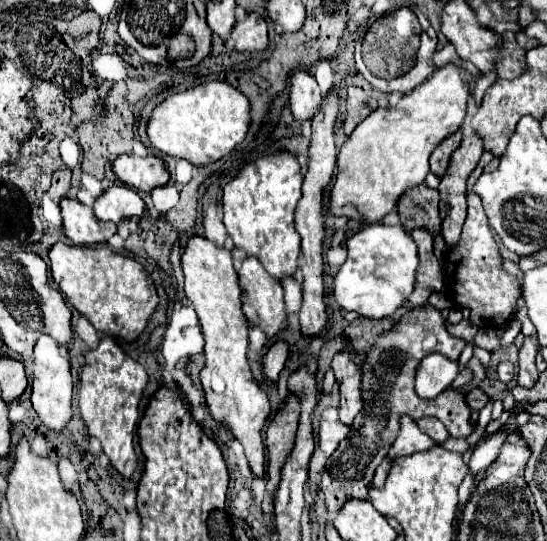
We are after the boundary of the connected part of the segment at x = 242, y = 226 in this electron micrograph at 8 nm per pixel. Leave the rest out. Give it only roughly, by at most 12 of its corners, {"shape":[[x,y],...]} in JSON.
{"shape":[[282,149],[224,187],[236,247],[276,279],[296,271],[302,173]]}

